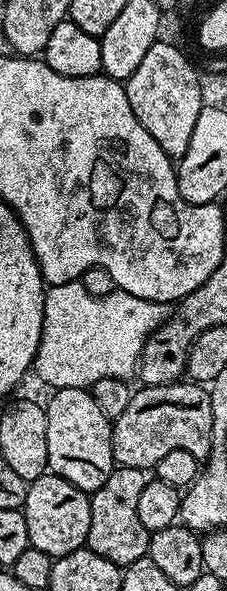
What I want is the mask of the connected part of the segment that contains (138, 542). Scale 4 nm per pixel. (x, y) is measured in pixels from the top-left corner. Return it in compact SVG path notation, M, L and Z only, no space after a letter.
M114 467L113 473L99 486L97 492L89 496L91 506L91 526L87 546L99 558L115 562L119 566L128 566L137 559L147 556L149 550L149 532L139 522L139 493L147 479L146 473L139 468Z

